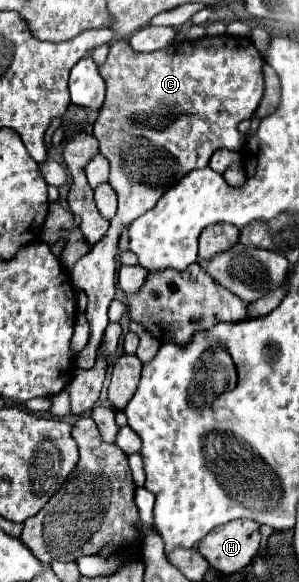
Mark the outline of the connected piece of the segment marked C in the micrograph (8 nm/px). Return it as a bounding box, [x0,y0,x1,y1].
[71,36,265,366]

